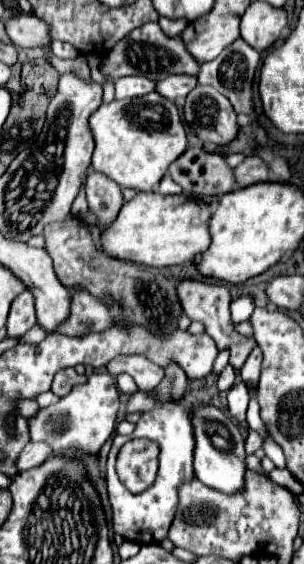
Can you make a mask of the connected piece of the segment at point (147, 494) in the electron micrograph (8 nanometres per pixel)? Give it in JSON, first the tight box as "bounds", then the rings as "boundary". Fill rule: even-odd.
{"bounds":[106,406,196,544],"boundary":[[[156,406],[152,412],[146,412],[146,416],[142,416],[138,420],[134,434],[130,434],[130,436],[118,434],[112,440],[112,448],[108,454],[106,480],[108,480],[108,494],[110,494],[110,504],[112,504],[112,528],[116,534],[120,534],[122,538],[126,538],[130,542],[138,542],[138,544],[156,544],[166,538],[168,528],[172,524],[172,516],[176,516],[178,488],[180,488],[180,484],[186,484],[188,480],[192,480],[196,476],[194,468],[192,468],[194,446],[196,446],[196,440],[194,440],[194,432],[192,432],[192,408],[190,406],[178,406],[178,408],[176,406],[174,408]],[[132,438],[154,440],[160,446],[160,454],[164,454],[164,458],[160,458],[158,476],[156,476],[154,484],[140,494],[128,492],[116,474],[116,456],[120,452],[122,444]]]}

